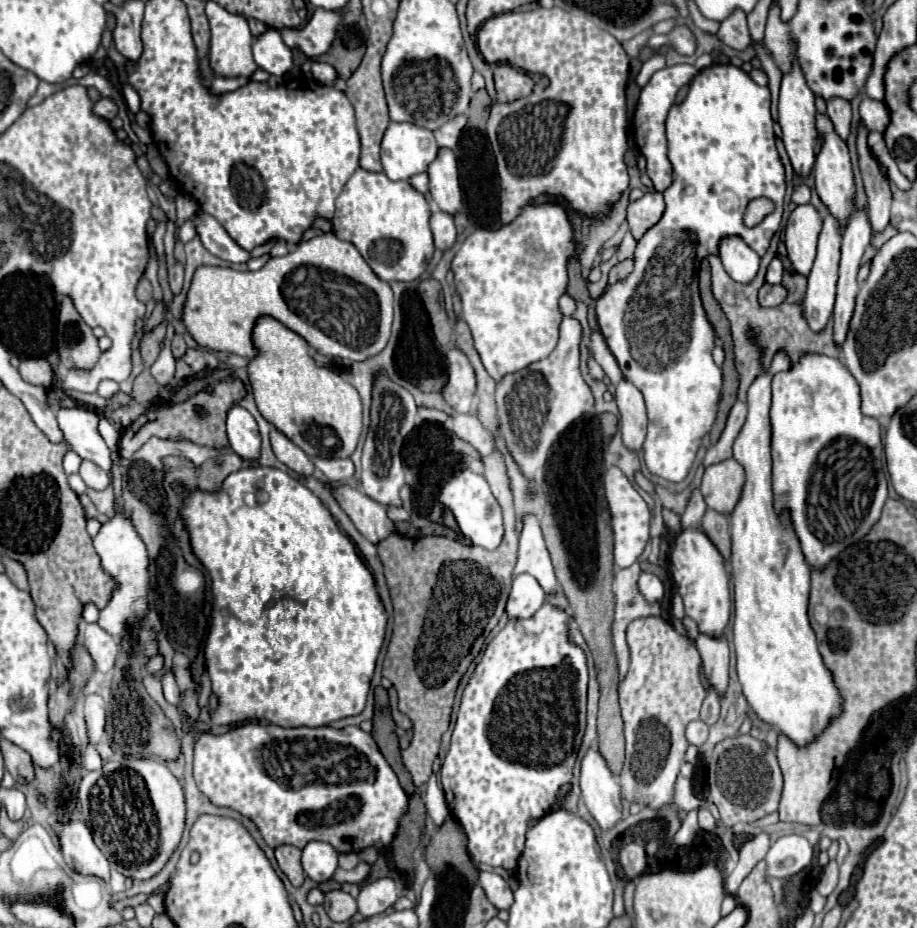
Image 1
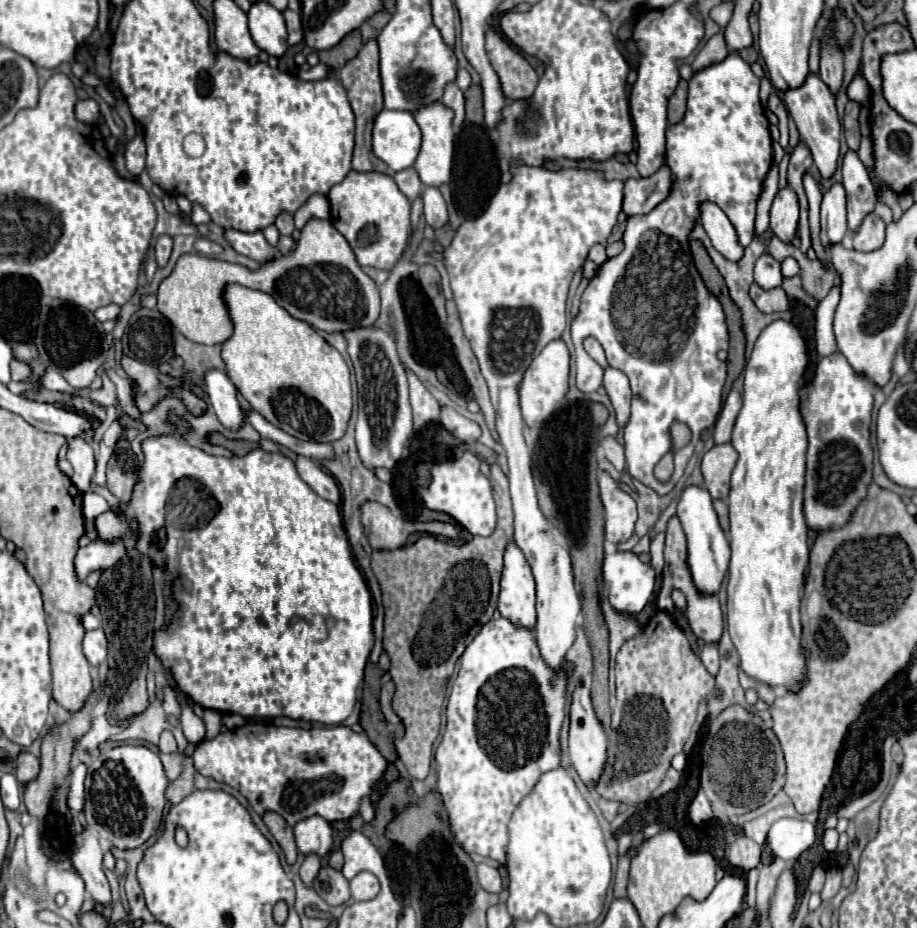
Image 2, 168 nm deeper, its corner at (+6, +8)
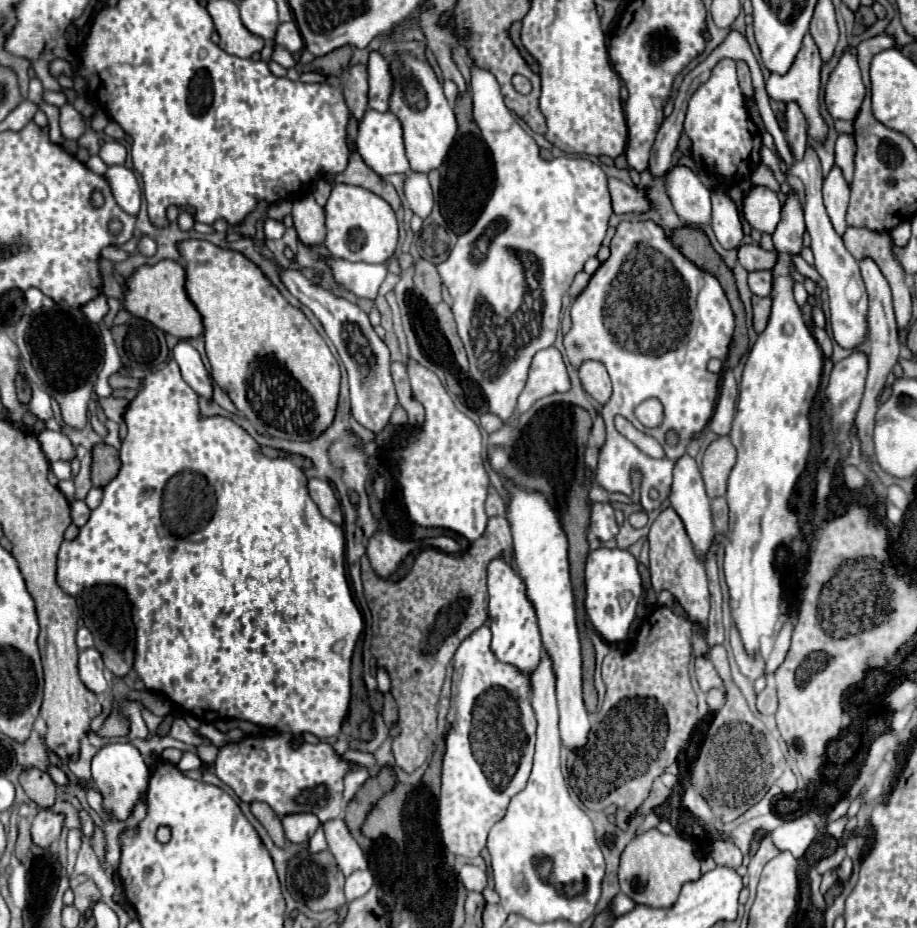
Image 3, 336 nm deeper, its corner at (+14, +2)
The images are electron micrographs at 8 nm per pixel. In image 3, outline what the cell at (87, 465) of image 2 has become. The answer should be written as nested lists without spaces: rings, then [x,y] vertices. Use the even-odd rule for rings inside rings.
[[[42,430],[38,434],[38,442],[40,442],[42,452],[46,454],[46,458],[50,462],[54,462],[54,458],[66,458],[66,460],[70,460],[74,456],[74,446],[72,446],[72,442],[62,432]]]

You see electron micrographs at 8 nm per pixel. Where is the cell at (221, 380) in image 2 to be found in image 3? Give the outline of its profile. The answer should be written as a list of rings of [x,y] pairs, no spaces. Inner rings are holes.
[[[180,340],[172,348],[172,356],[180,366],[180,374],[184,382],[196,390],[204,398],[212,398],[212,378],[208,370],[204,368],[198,350],[190,344],[190,340]]]

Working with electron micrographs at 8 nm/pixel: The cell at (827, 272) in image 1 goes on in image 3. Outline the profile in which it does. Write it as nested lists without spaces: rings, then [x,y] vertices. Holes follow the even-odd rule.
[[[834,166],[830,174],[824,178],[824,206],[832,220],[836,232],[846,230],[846,208],[850,200],[850,184],[846,182],[842,170]]]

